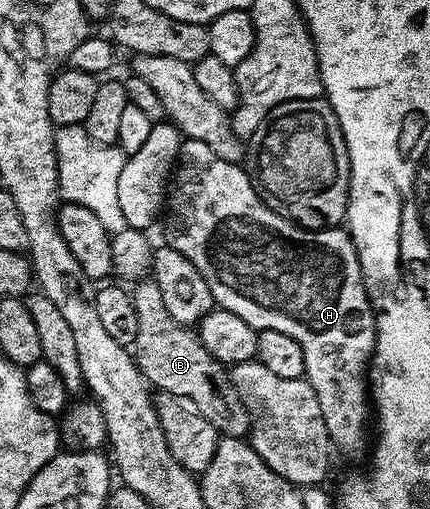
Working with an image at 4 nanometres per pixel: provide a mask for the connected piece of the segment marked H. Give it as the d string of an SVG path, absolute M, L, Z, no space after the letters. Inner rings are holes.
M184 138L180 143L180 157L170 179L170 189L166 195L166 213L162 218L162 226L163 222L163 241L167 245L173 246L178 252L182 252L182 256L186 256L186 260L190 260L190 264L194 264L194 268L198 268L198 272L202 272L212 293L213 303L219 309L234 312L234 316L242 316L242 320L246 320L246 324L250 324L258 332L261 330L286 332L286 336L290 336L290 340L298 340L304 357L304 378L316 389L318 404L322 404L322 420L326 420L328 436L333 447L339 453L341 450L342 453L349 454L352 458L362 457L364 449L366 449L366 454L370 446L369 439L368 442L364 439L367 434L368 437L370 434L370 382L366 377L366 371L369 369L372 353L376 347L376 314L372 311L372 302L368 299L368 293L364 287L360 261L352 243L352 235L348 233L347 229L306 230L304 227L296 225L295 222L278 216L278 212L274 212L258 196L252 179L243 165L222 160L222 156L214 156L214 152L210 152L210 148L206 148L206 144L202 144L202 140L193 138Z

